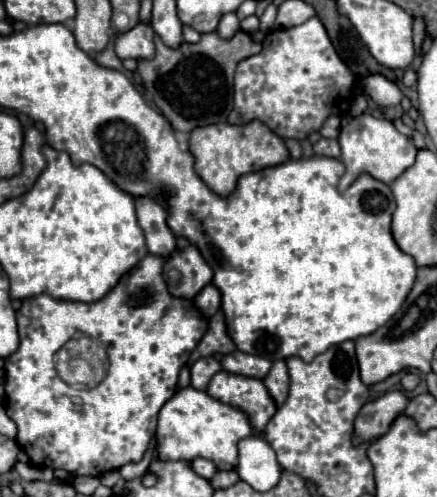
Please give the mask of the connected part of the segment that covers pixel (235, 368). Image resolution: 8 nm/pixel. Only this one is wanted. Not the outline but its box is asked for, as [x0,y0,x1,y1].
[222,351,272,379]

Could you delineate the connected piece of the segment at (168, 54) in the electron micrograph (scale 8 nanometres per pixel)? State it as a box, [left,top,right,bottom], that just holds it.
[138,31,262,133]

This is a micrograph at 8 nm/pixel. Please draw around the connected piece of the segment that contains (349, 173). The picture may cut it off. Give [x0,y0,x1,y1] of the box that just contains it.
[340,115,416,189]

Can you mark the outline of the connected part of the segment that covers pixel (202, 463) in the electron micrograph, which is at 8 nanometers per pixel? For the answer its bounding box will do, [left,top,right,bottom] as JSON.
[192,459,216,479]

